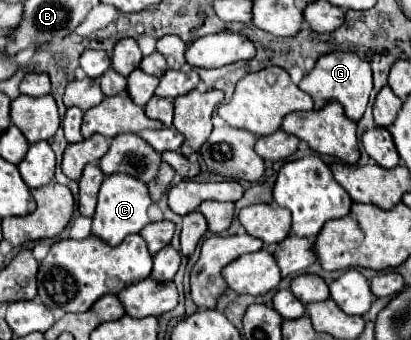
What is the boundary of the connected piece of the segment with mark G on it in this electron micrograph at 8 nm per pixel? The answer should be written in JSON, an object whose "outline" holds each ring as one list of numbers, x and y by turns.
{"outline":[[328,53,316,61,316,67,300,81,298,85,304,93,314,99,314,109,322,109,330,101,344,105,346,115,352,121,358,121,364,115,364,109,372,91,372,69,370,65,352,53]]}

